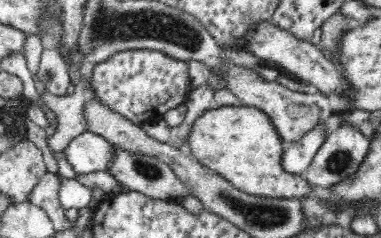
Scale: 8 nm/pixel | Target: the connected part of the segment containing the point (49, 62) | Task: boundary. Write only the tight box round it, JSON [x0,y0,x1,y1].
[31,49,70,97]

